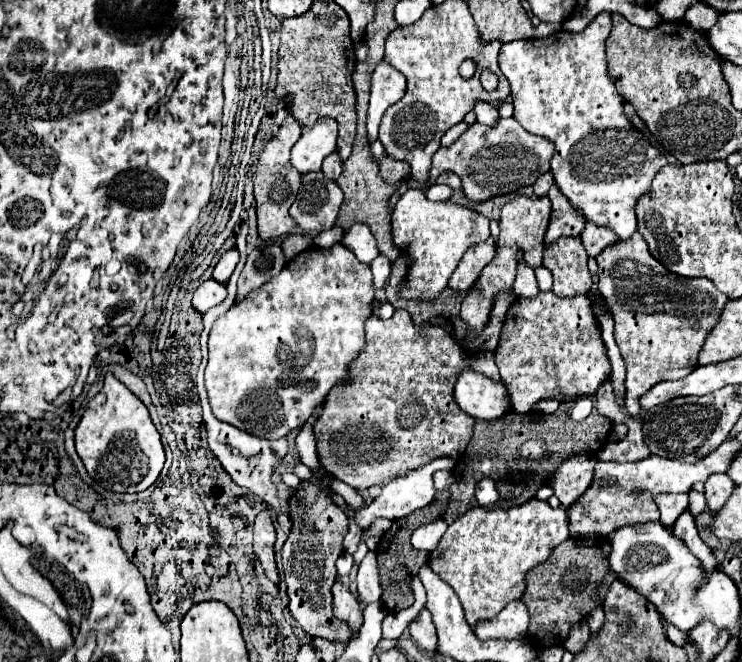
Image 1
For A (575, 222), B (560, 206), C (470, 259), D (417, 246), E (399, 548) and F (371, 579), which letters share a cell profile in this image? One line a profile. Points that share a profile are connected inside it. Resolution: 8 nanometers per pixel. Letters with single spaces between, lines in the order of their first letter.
A B
C
D
E
F

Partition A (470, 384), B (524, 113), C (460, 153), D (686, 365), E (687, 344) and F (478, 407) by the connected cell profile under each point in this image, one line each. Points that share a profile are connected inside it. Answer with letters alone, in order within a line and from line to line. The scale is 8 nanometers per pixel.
A F
B
C
D E

